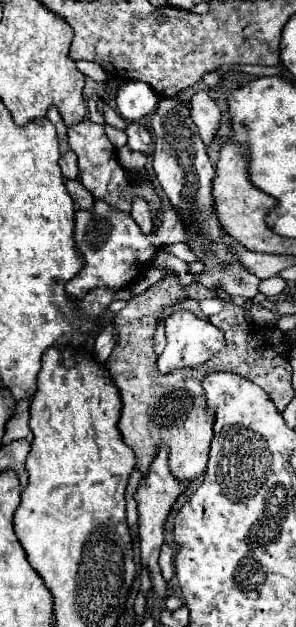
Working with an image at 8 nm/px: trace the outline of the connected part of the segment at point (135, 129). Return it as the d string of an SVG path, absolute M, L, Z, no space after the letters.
M130 123L130 125L126 127L126 135L128 135L128 145L130 145L130 149L140 151L140 153L144 153L144 155L150 153L150 149L152 149L152 137L150 137L150 133L148 133L148 129L146 129L144 125L140 125L140 123Z

